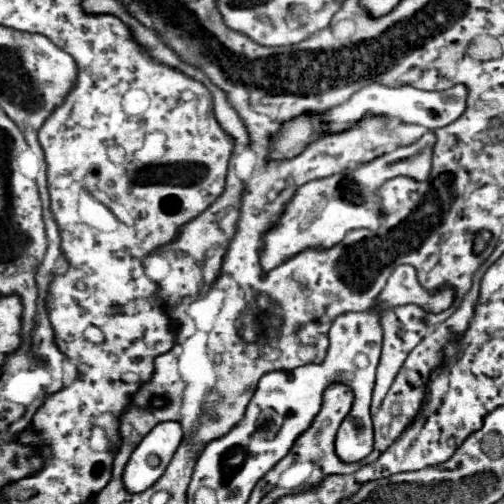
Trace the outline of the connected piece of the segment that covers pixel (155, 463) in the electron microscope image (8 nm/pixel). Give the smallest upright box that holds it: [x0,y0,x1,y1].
[123,422,183,492]

